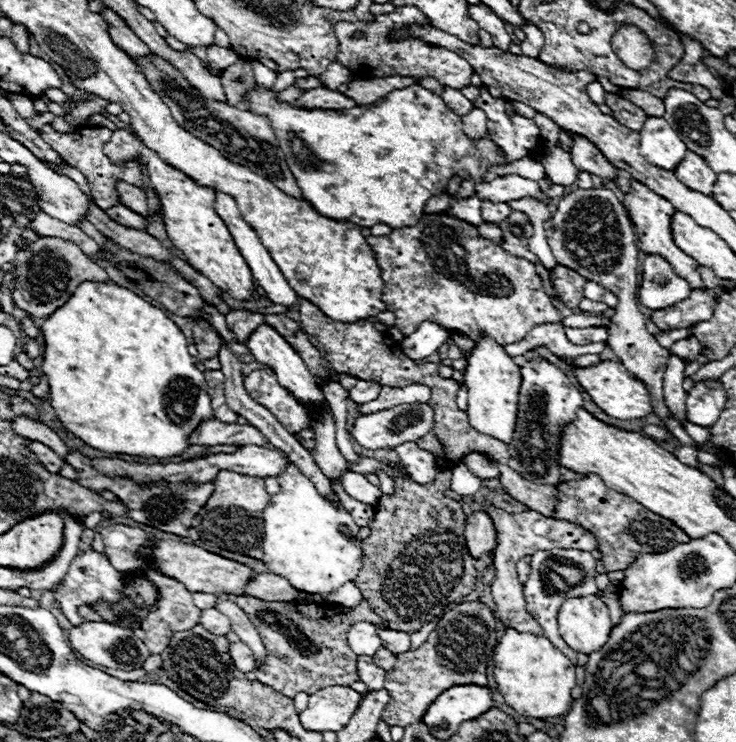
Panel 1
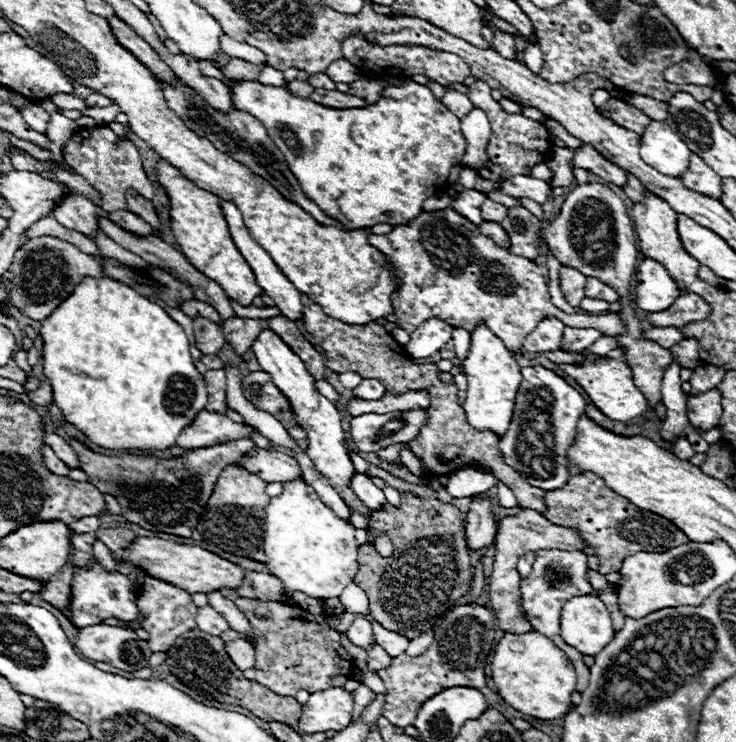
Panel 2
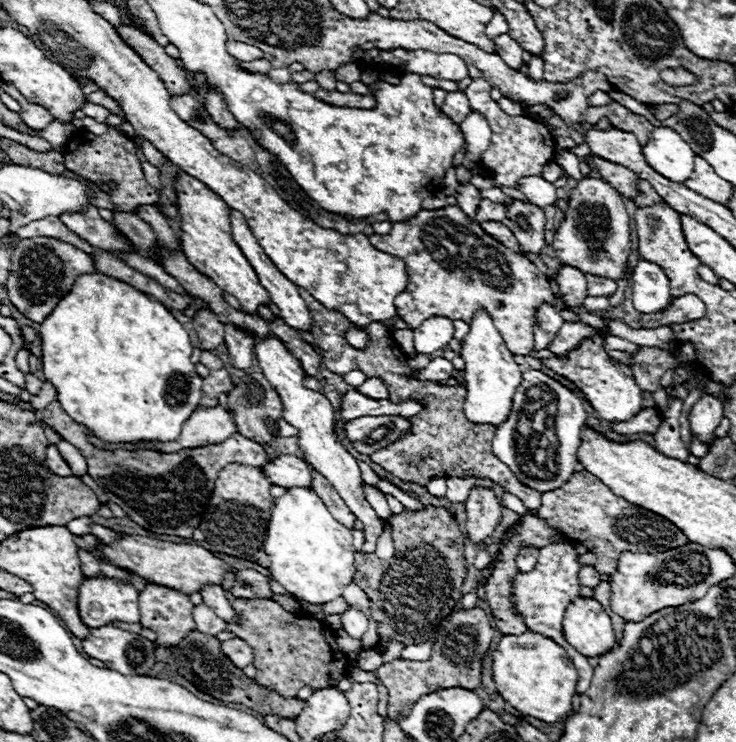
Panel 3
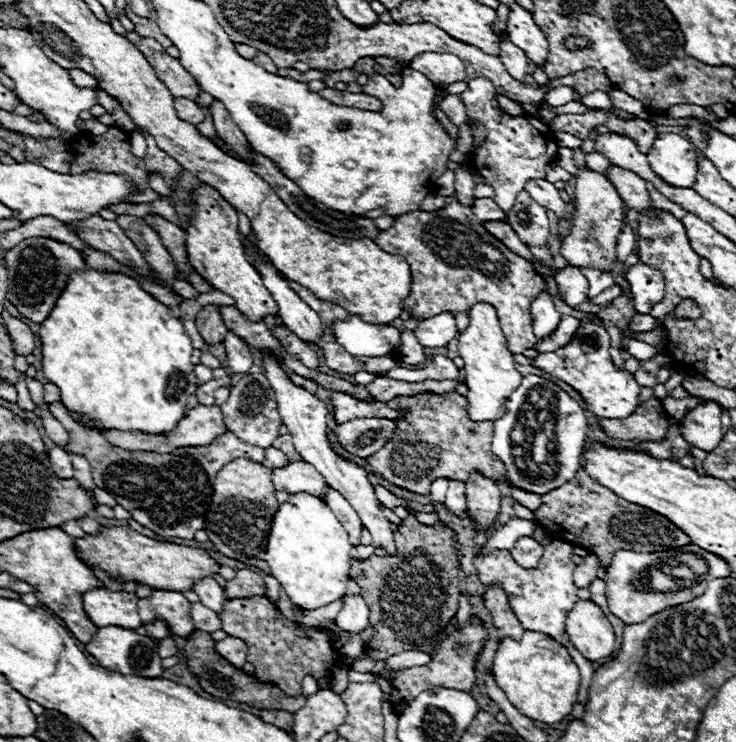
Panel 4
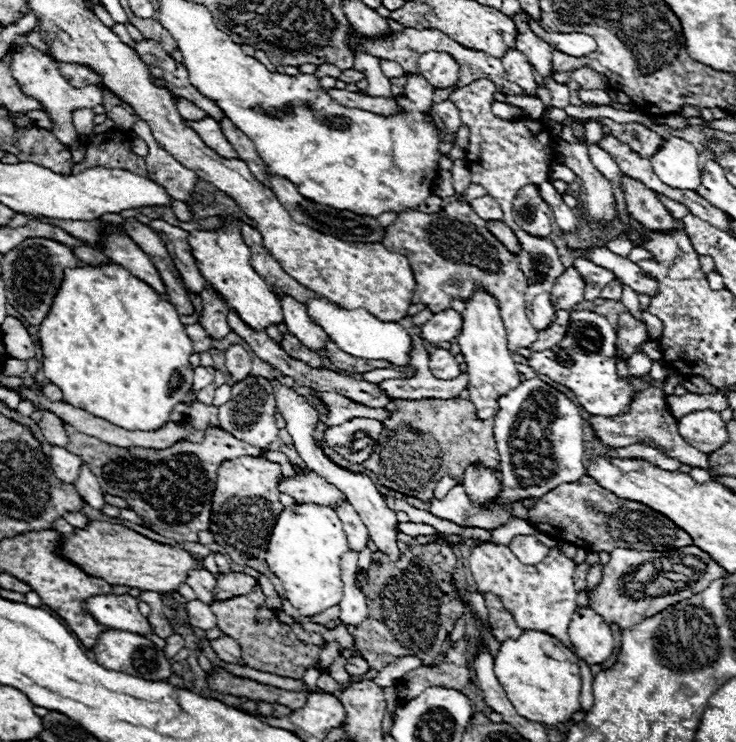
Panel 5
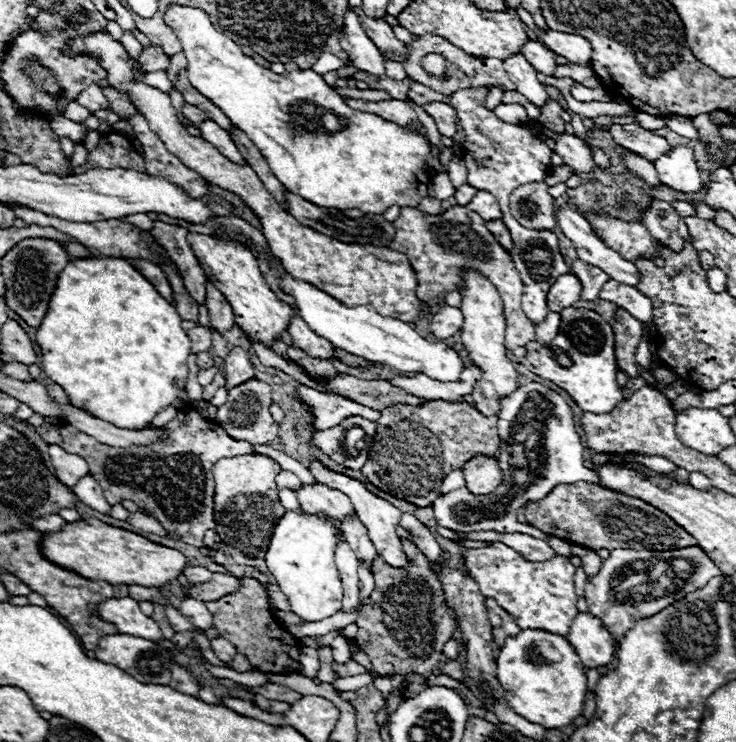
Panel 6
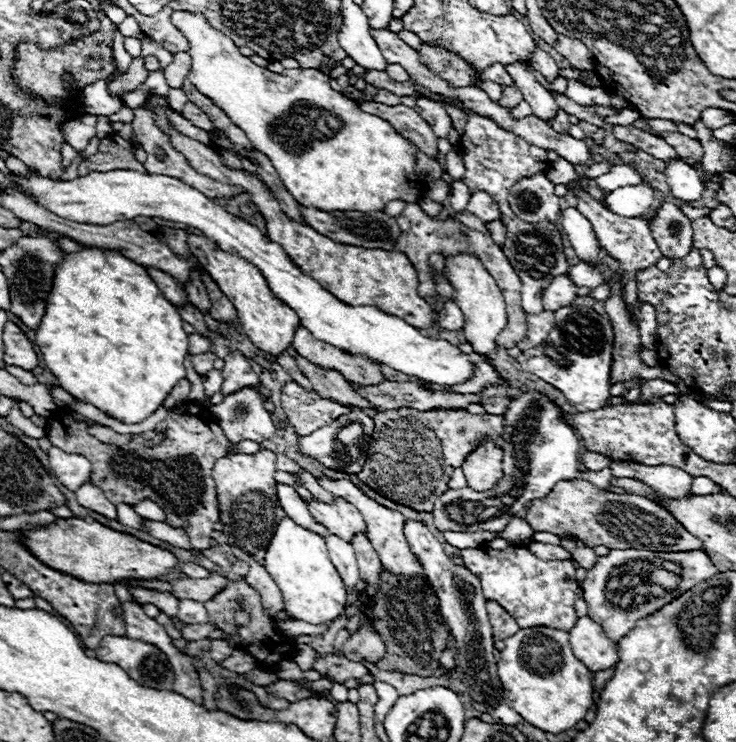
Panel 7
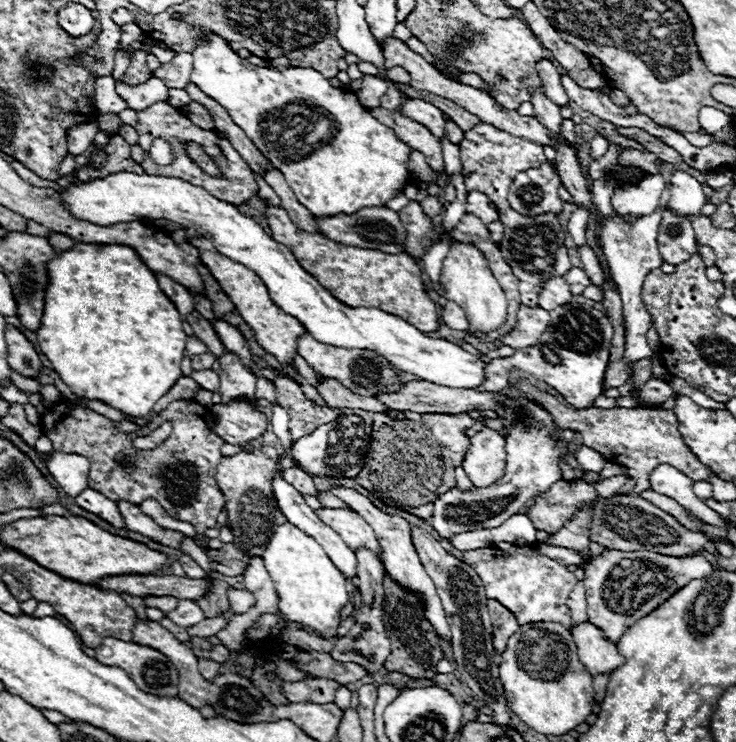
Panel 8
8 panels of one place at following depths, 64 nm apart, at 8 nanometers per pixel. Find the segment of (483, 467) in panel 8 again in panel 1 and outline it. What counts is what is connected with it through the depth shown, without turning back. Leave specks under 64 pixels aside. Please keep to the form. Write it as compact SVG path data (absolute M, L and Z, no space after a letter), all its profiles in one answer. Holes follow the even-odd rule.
M482 510L472 512L466 520L464 540L474 558L482 558L490 554L496 548L496 530L492 518Z

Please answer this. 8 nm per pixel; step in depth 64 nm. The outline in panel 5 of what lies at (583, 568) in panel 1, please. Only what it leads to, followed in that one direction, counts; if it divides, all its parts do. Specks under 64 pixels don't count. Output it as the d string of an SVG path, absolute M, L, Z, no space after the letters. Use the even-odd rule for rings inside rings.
M484 542L476 546L468 558L470 572L474 582L482 594L492 592L500 598L506 610L514 616L522 630L540 630L546 634L554 634L560 642L572 648L568 638L568 624L572 614L576 612L576 590L574 590L574 562L560 554L554 546L540 564L526 566L522 564L508 546L498 546L494 542ZM580 660L580 666L582 666L582 698L580 698L580 704L582 704L582 712L588 712L594 704L594 696L592 696L592 674L590 674L590 666L586 662Z

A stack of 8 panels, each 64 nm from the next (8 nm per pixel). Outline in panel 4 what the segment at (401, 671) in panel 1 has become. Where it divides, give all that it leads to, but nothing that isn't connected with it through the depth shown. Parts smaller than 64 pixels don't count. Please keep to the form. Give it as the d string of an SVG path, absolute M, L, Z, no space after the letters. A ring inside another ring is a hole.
M468 622L466 628L456 630L454 624L442 632L440 648L436 656L432 658L430 664L424 666L414 666L404 672L400 672L396 678L392 678L392 706L396 712L402 712L408 702L412 702L420 692L430 690L430 688L454 688L454 690L470 690L476 684L476 674L474 674L474 662L478 658L478 652L484 644L484 638L488 636L486 628L482 628L478 622Z

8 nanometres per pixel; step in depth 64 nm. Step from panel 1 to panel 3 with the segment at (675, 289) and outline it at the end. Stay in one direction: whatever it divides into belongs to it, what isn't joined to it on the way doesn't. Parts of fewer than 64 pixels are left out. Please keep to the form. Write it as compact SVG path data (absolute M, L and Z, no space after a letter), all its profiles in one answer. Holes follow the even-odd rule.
M638 260L632 270L632 302L642 314L660 312L668 306L670 282L660 266Z

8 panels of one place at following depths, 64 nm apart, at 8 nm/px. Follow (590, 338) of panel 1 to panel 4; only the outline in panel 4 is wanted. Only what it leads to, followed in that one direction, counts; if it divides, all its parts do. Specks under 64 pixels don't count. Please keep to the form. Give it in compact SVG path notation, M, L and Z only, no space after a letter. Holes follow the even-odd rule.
M562 314L556 330L550 336L542 338L540 342L536 342L534 350L538 350L538 352L550 352L550 350L562 348L566 342L570 342L570 338L574 336L574 330L578 330L578 320L574 316Z

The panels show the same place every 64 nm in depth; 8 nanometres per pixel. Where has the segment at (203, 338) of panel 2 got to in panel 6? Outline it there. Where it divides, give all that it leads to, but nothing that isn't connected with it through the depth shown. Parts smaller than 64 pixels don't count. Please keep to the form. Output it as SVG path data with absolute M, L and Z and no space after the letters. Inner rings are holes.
M206 280L206 296L208 296L206 308L210 312L212 330L218 330L218 332L230 330L234 326L234 310L224 298L224 294L210 280Z

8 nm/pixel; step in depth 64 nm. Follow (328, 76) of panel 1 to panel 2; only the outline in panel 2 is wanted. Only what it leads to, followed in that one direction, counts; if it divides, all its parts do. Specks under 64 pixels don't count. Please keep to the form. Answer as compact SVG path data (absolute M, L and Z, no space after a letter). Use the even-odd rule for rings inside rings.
M344 60L332 62L332 64L330 64L330 70L326 70L326 74L328 74L336 84L338 84L338 82L350 84L350 82L354 82L354 80L360 78L358 68L356 68L354 64L350 64L350 62L344 62Z

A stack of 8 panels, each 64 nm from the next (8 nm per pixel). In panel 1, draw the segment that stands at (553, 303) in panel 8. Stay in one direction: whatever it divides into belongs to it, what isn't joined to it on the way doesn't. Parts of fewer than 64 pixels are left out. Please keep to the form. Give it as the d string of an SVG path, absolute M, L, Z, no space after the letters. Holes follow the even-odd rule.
M556 266L552 276L552 288L554 292L560 296L560 300L570 306L570 308L578 308L580 300L584 298L582 290L584 290L584 284L586 284L586 278L582 278L578 272L574 272L572 268L566 268L566 266Z

